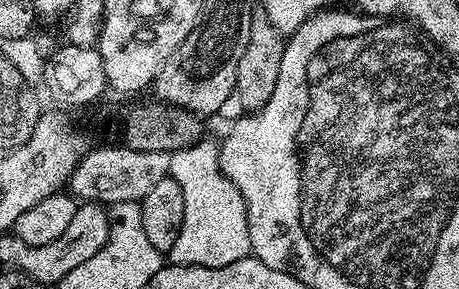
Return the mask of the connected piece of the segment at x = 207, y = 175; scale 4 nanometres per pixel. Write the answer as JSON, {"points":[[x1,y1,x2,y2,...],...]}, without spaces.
{"points":[[217,139,198,140,193,148,182,148,176,153,177,159,186,160,183,168,178,162,170,165,169,176,184,190,184,226,180,226,180,238,176,238,176,246,168,253,170,264,219,268,251,255,244,198,220,170,218,145]]}

